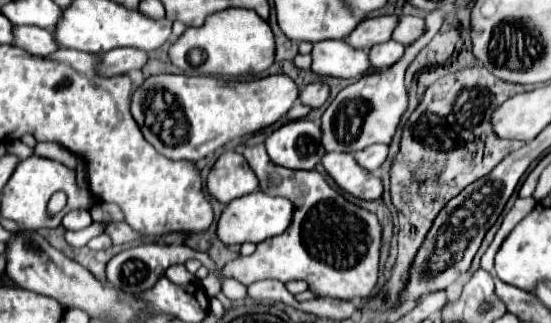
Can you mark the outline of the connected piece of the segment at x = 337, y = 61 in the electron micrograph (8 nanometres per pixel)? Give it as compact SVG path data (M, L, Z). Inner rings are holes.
M345 41L315 43L311 57L313 57L311 71L321 77L353 79L353 77L361 77L371 69L367 51L353 49L345 45Z

